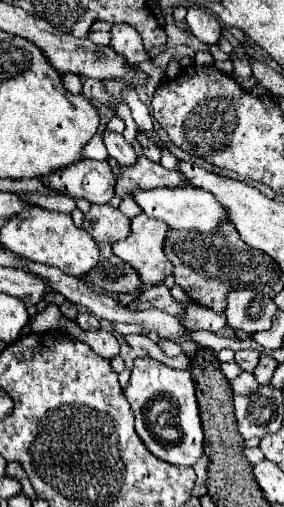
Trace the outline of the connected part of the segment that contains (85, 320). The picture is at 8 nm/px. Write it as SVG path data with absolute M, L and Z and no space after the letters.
M80 313L80 315L76 317L76 323L78 323L78 327L80 327L82 331L94 331L94 329L100 327L100 321L98 321L92 313Z

